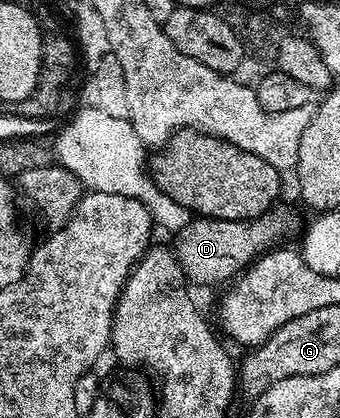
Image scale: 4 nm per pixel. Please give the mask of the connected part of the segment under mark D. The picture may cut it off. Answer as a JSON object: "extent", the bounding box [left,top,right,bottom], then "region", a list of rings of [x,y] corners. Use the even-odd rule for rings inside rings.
{"extent":[173,206,299,285],"region":[[[276,206],[261,214],[256,220],[212,220],[210,218],[195,218],[186,224],[177,234],[179,240],[173,244],[175,257],[183,268],[183,275],[192,285],[195,284],[223,284],[226,280],[234,281],[252,262],[259,259],[264,253],[272,251],[282,245],[299,228],[299,220],[291,208]]]}

